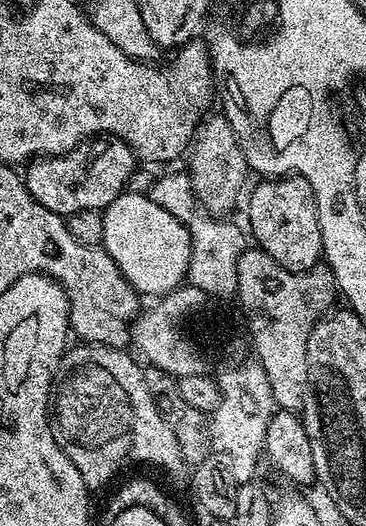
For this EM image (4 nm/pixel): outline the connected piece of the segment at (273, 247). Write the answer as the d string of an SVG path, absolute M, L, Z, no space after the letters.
M272 177L252 191L248 199L248 223L252 226L252 235L256 238L255 246L265 251L271 259L278 261L288 271L309 271L321 262L324 253L324 242L318 221L318 209L314 189L307 181L299 177Z

